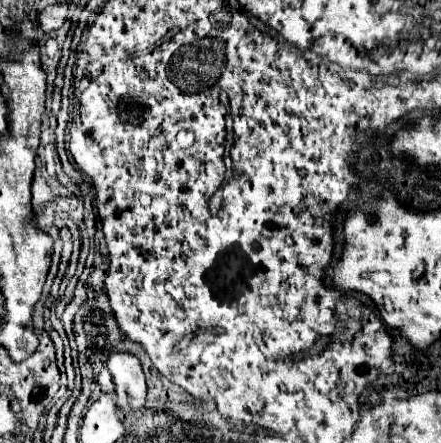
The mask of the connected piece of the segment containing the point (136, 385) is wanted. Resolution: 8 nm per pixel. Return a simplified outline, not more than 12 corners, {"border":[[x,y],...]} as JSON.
{"border":[[113,351],[117,405],[123,411],[145,405],[145,373],[133,353]]}

